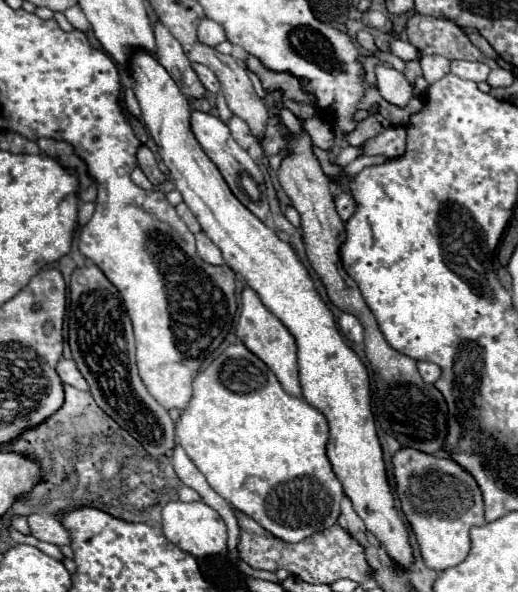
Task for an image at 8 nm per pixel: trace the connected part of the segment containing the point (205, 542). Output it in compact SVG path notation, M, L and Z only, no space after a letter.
M204 501L166 503L162 509L162 531L170 543L174 543L176 547L180 547L182 551L194 557L206 557L206 555L216 555L226 551L226 525L222 517Z

